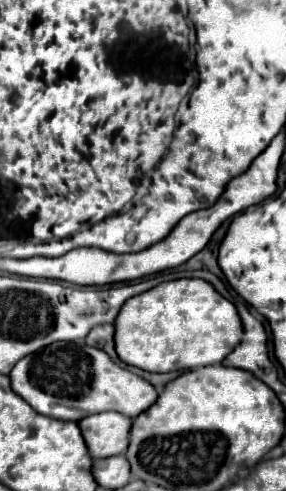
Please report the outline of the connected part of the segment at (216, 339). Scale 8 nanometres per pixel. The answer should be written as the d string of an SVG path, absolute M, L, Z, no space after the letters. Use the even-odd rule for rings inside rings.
M176 279L130 297L116 317L114 343L118 357L132 367L168 373L220 363L242 339L242 323L234 305L208 281Z

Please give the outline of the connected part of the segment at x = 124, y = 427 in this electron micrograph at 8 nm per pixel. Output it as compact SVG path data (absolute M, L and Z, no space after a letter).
M98 413L78 421L84 443L92 459L110 457L126 451L130 419L120 413Z

